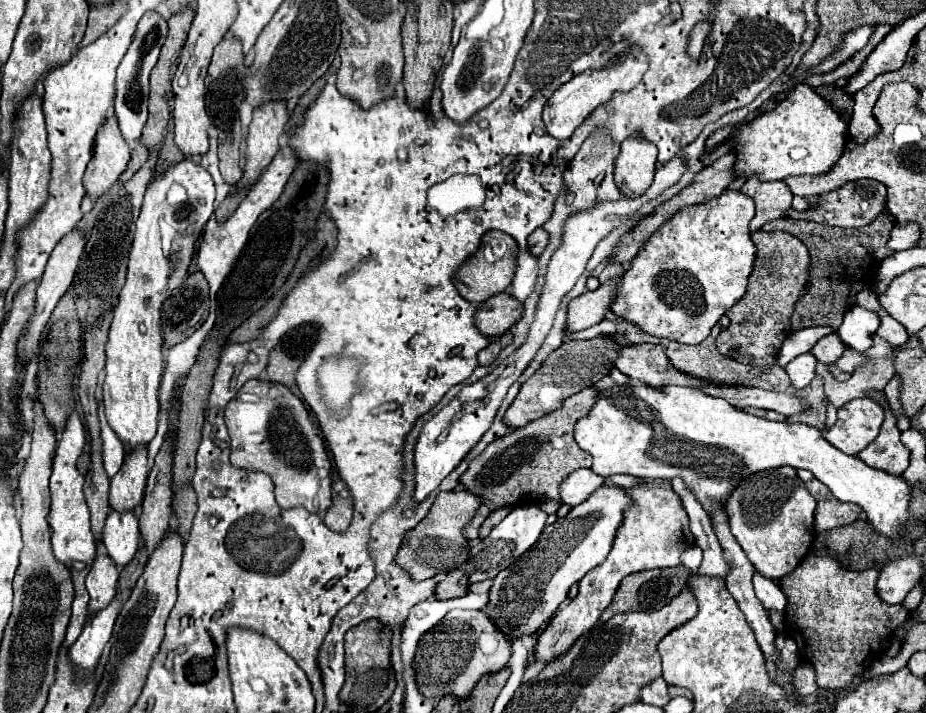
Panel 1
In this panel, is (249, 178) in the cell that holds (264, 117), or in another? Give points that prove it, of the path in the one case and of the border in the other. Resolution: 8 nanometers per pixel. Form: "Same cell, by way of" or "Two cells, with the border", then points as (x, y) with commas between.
Same cell, by way of (255, 148)

